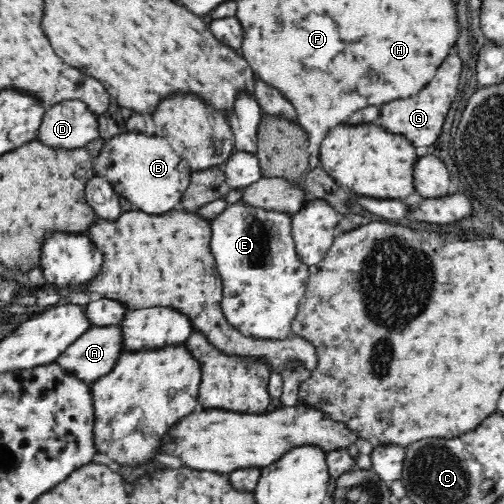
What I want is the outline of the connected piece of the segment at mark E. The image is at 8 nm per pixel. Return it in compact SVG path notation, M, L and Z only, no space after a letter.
M239 202L224 209L210 223L214 232L211 251L224 280L224 300L221 307L228 322L240 332L258 338L283 338L294 334L291 324L305 297L309 268L303 267L296 256L292 214L281 210L244 208Z

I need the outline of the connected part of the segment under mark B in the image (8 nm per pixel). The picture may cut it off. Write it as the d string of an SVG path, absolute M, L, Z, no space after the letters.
M124 132L104 141L92 162L93 178L104 179L119 198L126 196L134 206L150 214L174 210L182 202L193 174L187 161L179 158L166 137L136 132Z

